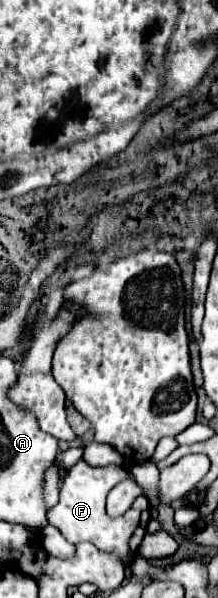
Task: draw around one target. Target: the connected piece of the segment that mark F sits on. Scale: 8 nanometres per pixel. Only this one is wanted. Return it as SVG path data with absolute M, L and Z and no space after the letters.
M79 460L75 466L71 466L65 472L63 486L61 486L61 498L53 508L47 510L47 522L51 526L55 526L65 536L65 540L69 540L71 544L79 544L79 542L87 540L87 542L95 544L99 550L119 554L123 558L123 562L127 564L137 554L139 544L141 544L143 536L147 534L149 512L151 512L149 500L145 496L139 496L127 514L123 514L119 518L107 516L105 498L107 498L109 490L127 478L133 478L129 468L123 468L117 464L99 468L99 466L89 466L85 460Z

